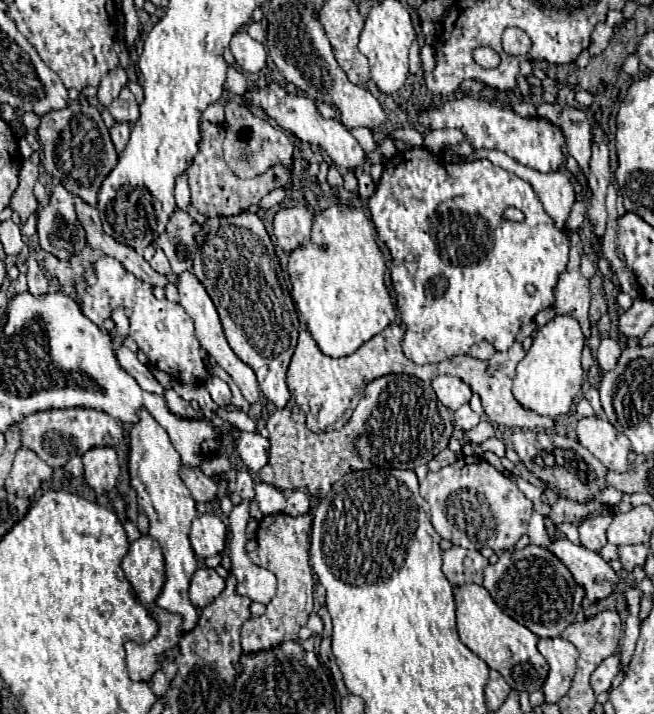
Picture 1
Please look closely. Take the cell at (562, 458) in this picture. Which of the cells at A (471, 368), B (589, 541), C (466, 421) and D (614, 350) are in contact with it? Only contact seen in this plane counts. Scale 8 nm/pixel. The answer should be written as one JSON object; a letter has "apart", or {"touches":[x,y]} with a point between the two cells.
{"A":{"touches":[530,428]},"B":"apart","C":"apart","D":"apart"}

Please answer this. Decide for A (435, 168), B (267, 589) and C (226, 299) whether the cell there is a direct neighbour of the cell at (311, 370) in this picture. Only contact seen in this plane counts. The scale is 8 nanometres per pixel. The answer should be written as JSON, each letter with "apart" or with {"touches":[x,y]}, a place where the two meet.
{"A":{"touches":[404,353]},"B":"apart","C":{"touches":[288,366]}}

